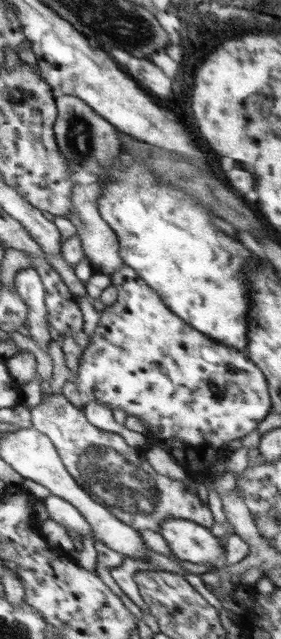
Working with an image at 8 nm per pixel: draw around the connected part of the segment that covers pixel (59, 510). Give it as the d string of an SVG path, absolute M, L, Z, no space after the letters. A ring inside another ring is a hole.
M50 493L43 497L49 507L51 518L69 531L78 532L84 539L85 535L94 535L93 525L73 503Z

